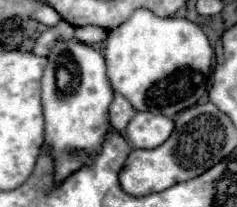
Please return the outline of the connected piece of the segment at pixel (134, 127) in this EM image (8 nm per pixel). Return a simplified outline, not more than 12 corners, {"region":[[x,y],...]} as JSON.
{"region":[[136,113],[126,127],[134,149],[164,143],[174,121],[164,115]]}

